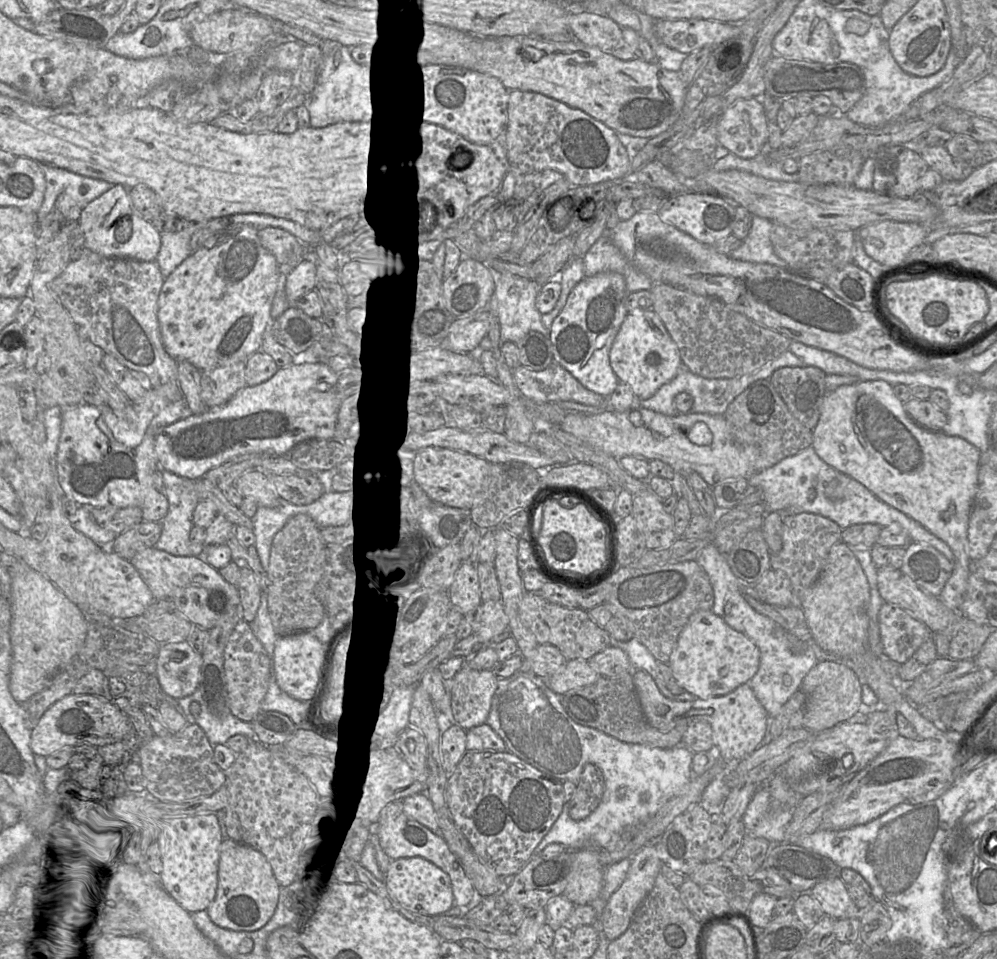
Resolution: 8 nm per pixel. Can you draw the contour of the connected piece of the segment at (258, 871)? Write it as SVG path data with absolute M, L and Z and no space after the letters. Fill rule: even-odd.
M231 839L224 840L220 848L216 896L206 911L219 927L234 931L256 931L274 915L280 889L271 865L262 853Z

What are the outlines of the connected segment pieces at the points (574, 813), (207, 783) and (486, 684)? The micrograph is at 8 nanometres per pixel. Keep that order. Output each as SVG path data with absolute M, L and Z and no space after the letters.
M587 763L569 801L569 815L575 821L589 816L599 805L605 792L605 781L601 769Z
M188 724L182 731L170 736L154 736L150 741L142 743L138 755L141 769L150 781L150 798L184 804L211 796L226 785L226 774L214 762L213 747L205 732L196 724Z
M464 666L447 682L455 723L466 731L486 723L499 678L492 670Z

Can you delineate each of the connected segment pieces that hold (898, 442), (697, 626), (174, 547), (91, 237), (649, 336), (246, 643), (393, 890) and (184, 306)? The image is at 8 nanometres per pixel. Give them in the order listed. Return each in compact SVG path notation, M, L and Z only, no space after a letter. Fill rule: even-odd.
M883 380L860 381L850 385L839 386L837 389L831 392L826 391L820 407L820 416L816 426L812 430L812 434L813 440L811 446L822 461L824 461L827 465L836 469L837 471L860 482L878 499L919 522L932 534L934 534L950 546L954 554L953 570L938 598L949 609L959 611L960 604L966 591L967 579L972 572L973 561L967 554L967 529L973 499L975 497L978 486L978 470L981 465L981 452L974 445L960 437L948 436L942 431L928 430L917 424L905 411L904 403L895 396L892 385Z
M712 610L692 614L680 633L668 665L679 685L700 699L724 696L749 683L760 665L758 647L743 633L730 627Z
M165 469L161 473L163 493L167 497L169 508L161 521L161 534L154 547L174 556L191 556L189 533L194 526L193 511L199 502L193 480Z
M115 184L108 191L91 201L81 211L78 220L85 237L85 247L108 258L130 258L155 261L161 246L161 235L133 208L128 188Z
M633 309L626 315L609 352L612 370L627 383L636 397L648 399L679 372L682 361L675 342L653 310Z
M240 620L230 634L224 651L224 672L230 711L239 720L251 723L261 711L270 682L270 657L253 634L249 623Z
M421 857L392 860L384 876L391 896L407 910L427 916L439 916L454 906L449 876L439 867Z
M246 224L229 226L213 247L192 252L164 279L157 318L166 352L174 360L188 361L200 371L246 361L260 349L263 333L270 327L271 307L281 275L281 267L261 245L256 228Z

